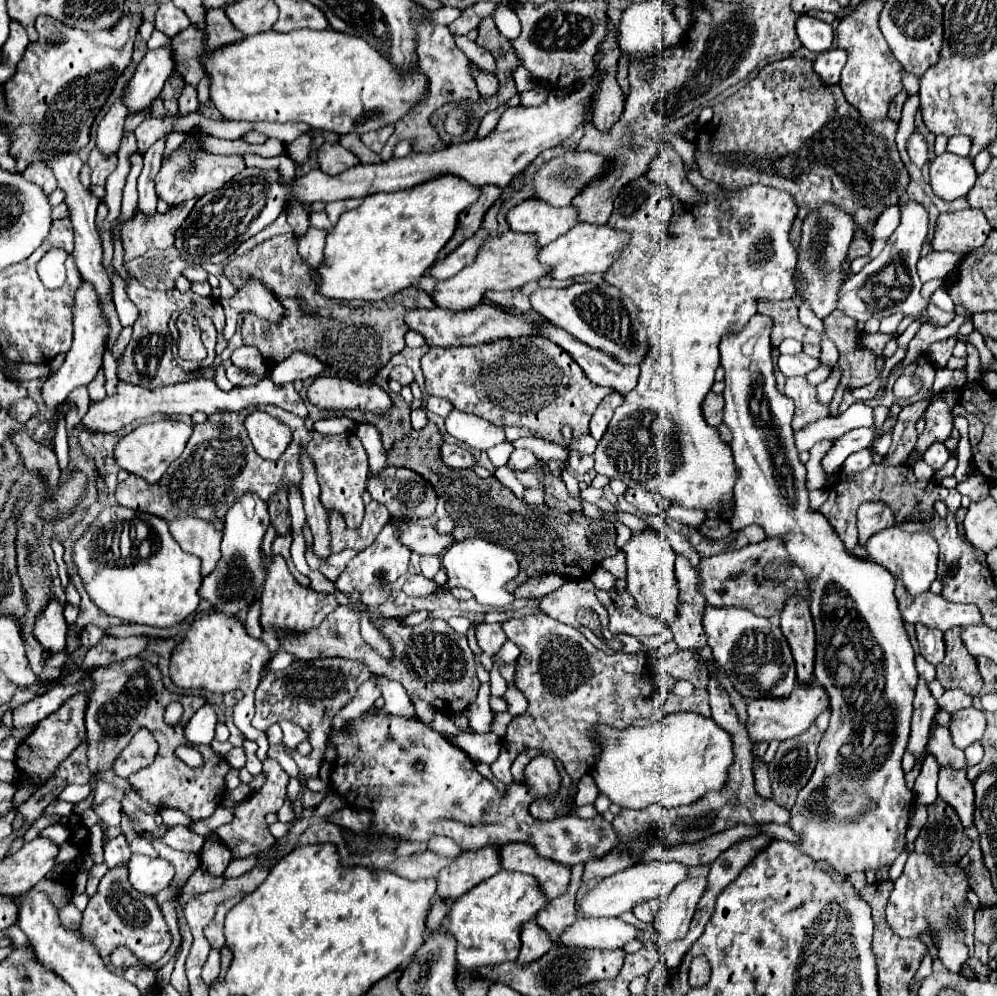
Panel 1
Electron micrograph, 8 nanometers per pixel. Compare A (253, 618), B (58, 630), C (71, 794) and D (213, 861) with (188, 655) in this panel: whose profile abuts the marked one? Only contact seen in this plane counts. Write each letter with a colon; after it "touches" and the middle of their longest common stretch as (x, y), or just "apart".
A: touches (249, 634)
B: apart
C: apart
D: apart

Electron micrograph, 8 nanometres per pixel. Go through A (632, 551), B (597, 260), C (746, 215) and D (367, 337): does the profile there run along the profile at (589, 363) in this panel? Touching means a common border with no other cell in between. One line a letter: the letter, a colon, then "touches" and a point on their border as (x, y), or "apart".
A: apart
B: apart
C: touches (636, 382)
D: apart

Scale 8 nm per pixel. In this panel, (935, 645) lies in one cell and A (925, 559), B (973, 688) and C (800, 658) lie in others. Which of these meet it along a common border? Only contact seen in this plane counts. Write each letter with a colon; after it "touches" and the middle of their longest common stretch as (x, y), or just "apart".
A: apart
B: touches (944, 649)
C: apart

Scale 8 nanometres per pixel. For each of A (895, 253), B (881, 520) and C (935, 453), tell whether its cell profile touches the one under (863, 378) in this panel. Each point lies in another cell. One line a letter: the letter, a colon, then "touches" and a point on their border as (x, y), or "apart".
A: touches (846, 314)
B: apart
C: apart

